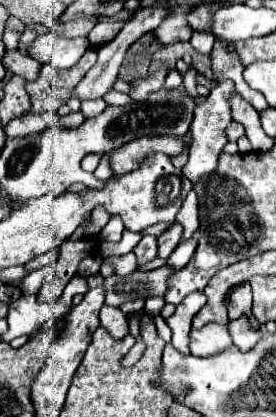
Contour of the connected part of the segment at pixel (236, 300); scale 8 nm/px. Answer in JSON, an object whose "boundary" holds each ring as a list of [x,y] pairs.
{"boundary":[[[242,283],[238,287],[234,287],[228,295],[228,319],[238,319],[242,315],[252,317],[252,289],[248,283]]]}

